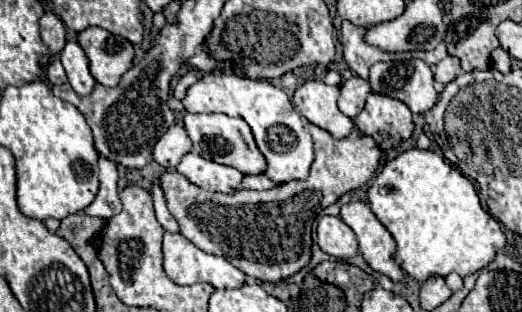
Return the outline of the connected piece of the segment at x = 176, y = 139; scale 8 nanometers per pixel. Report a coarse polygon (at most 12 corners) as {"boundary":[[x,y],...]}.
{"boundary":[[171,125],[155,145],[153,159],[175,169],[191,151],[189,135]]}

